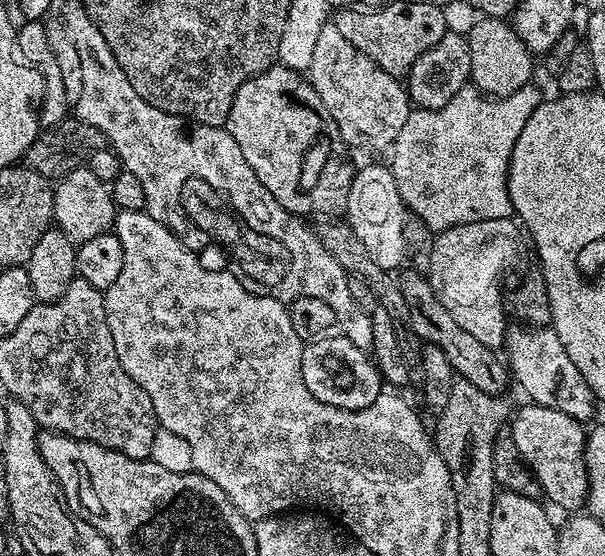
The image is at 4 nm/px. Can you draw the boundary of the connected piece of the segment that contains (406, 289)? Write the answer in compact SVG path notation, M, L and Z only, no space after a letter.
M408 271L400 281L400 293L404 296L404 305L408 308L408 321L412 324L413 331L421 337L421 342L439 347L444 352L456 377L474 383L478 391L497 395L505 392L503 389L507 387L508 381L510 385L510 370L505 358L497 350L478 343L478 339L474 339L474 335L468 334L463 327L458 327L458 322L450 316L450 311L442 307L438 295L423 272Z

